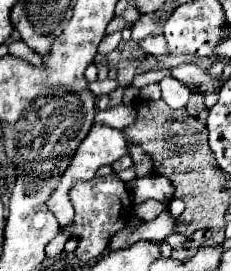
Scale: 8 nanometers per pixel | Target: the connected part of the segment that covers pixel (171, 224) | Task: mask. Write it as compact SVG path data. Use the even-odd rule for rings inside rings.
M162 211L154 221L148 223L128 223L122 231L118 231L112 241L110 241L110 249L124 249L130 247L130 243L136 241L154 241L154 243L162 243L162 239L170 233L176 231L178 221L170 217L168 211Z

